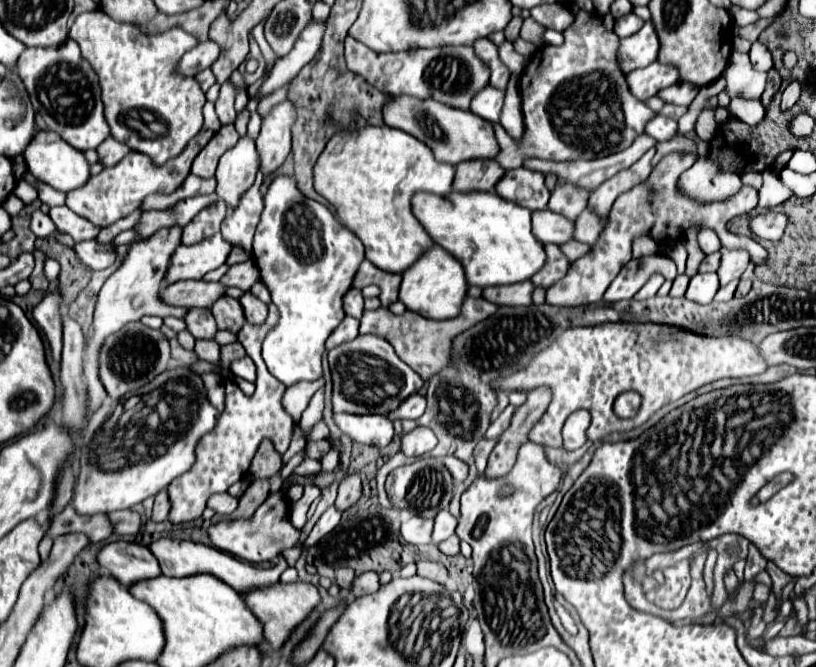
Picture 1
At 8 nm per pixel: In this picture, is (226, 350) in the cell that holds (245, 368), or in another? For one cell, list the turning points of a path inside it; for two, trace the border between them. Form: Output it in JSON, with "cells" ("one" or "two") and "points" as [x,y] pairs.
{"cells":"two","points":[[229,369],[230,364],[233,361],[236,361],[240,358],[245,358],[247,356]]}

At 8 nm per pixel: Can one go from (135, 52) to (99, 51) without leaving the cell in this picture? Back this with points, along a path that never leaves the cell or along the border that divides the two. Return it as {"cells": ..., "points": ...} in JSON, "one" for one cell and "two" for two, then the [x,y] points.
{"cells":"one","points":[[117,47]]}

